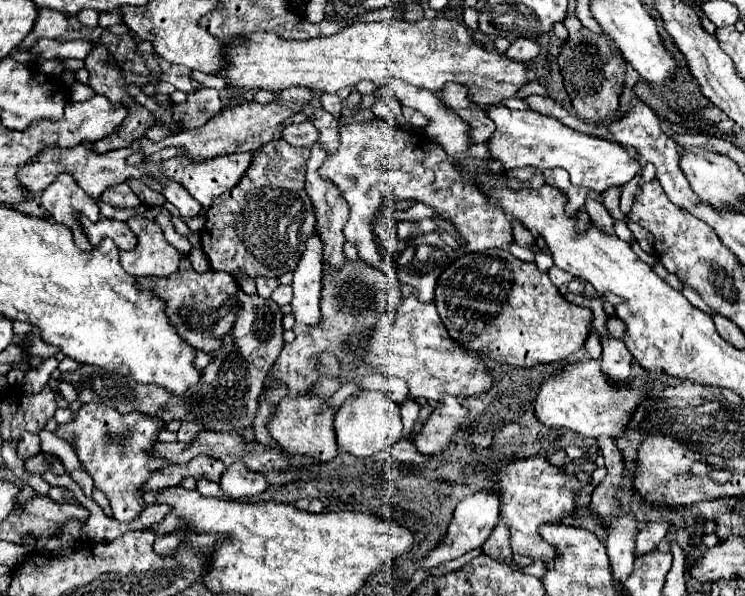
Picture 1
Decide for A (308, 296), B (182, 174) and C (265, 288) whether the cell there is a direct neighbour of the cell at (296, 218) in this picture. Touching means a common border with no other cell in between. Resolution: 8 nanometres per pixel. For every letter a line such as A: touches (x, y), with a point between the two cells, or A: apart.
A: touches (303, 251)
B: touches (232, 186)
C: touches (266, 276)

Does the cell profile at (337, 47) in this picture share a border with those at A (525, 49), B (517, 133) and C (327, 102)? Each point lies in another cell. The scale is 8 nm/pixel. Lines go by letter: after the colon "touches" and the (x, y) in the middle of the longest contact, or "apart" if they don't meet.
A: touches (515, 59)
B: touches (493, 105)
C: touches (326, 92)

